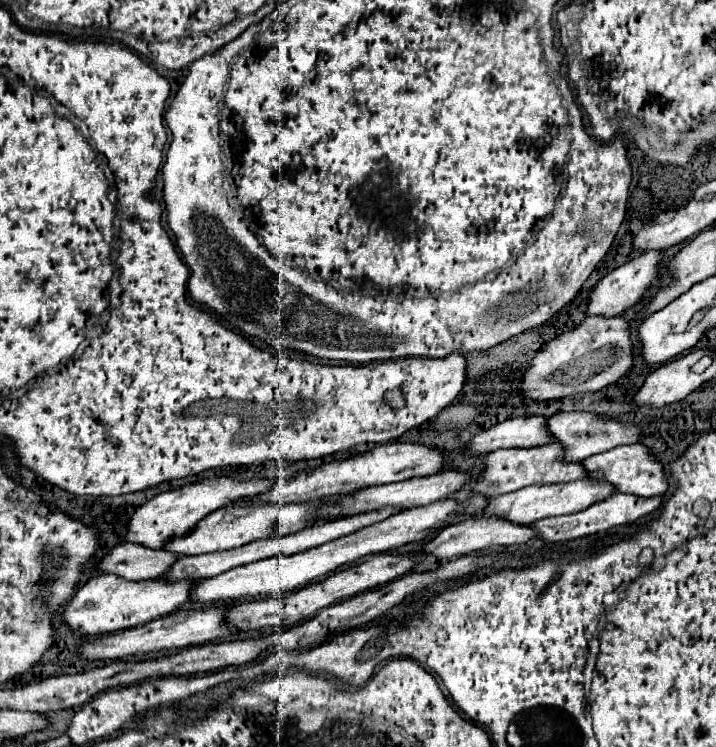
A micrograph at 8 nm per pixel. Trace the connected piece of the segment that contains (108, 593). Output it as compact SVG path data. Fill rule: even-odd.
M95 576L89 578L85 586L81 586L75 596L63 608L63 622L85 636L95 634L109 634L127 630L133 626L143 626L155 618L167 616L183 606L189 598L189 588L193 586L191 580L181 580L167 584L163 580L147 580L147 582L127 582L119 576Z

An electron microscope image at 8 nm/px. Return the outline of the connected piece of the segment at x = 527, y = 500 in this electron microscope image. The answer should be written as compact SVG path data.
M577 480L569 484L547 484L541 488L521 488L517 492L509 492L505 496L493 496L489 504L481 510L481 516L505 516L513 524L531 524L545 516L559 516L559 514L573 514L597 500L611 496L605 484L589 484L589 480Z

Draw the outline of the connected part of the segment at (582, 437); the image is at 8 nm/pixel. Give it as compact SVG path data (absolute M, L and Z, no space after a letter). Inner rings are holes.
M559 412L551 416L547 422L547 432L553 436L557 444L563 448L563 462L581 462L585 456L593 456L597 452L605 452L609 448L621 444L633 444L639 440L637 424L623 424L605 416L595 416L591 412Z

